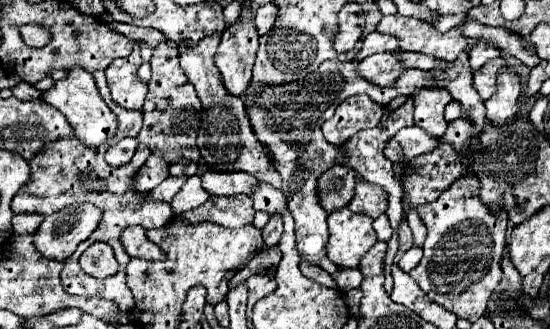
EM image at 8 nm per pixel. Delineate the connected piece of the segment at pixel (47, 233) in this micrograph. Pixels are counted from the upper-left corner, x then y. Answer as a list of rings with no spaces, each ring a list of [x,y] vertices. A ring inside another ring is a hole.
[[[76,203],[48,215],[34,233],[36,251],[54,261],[64,261],[80,241],[88,239],[100,223],[100,211],[90,203]]]

